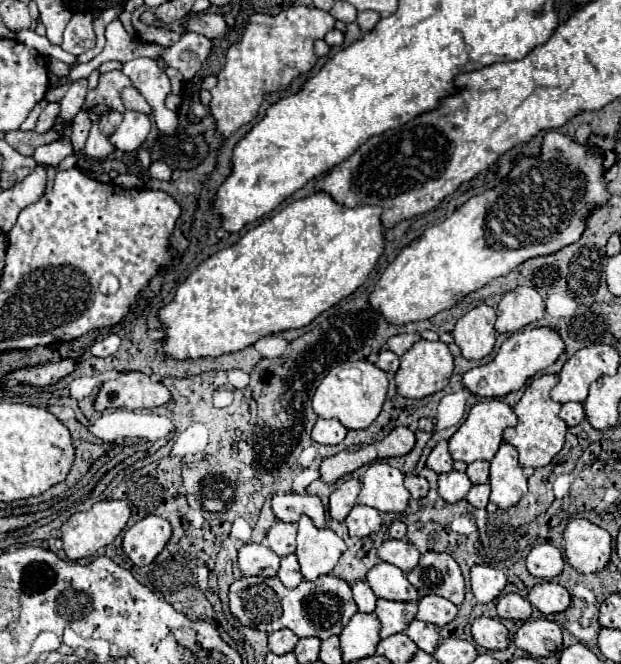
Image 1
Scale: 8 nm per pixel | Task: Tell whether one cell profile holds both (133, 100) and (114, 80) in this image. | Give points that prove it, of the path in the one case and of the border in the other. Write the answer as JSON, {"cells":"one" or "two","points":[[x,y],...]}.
{"cells":"two","points":[[125,110],[124,103],[121,99],[121,93],[124,88],[127,88],[131,85]]}

